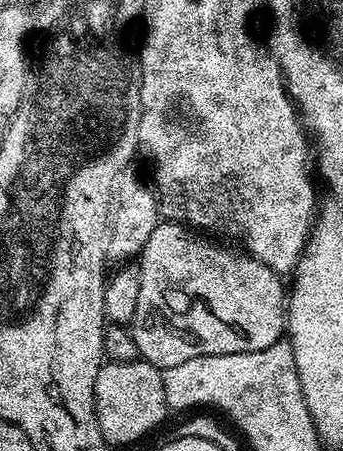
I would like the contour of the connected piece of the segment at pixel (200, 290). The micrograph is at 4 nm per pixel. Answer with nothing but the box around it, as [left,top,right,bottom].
[130,220,286,372]

